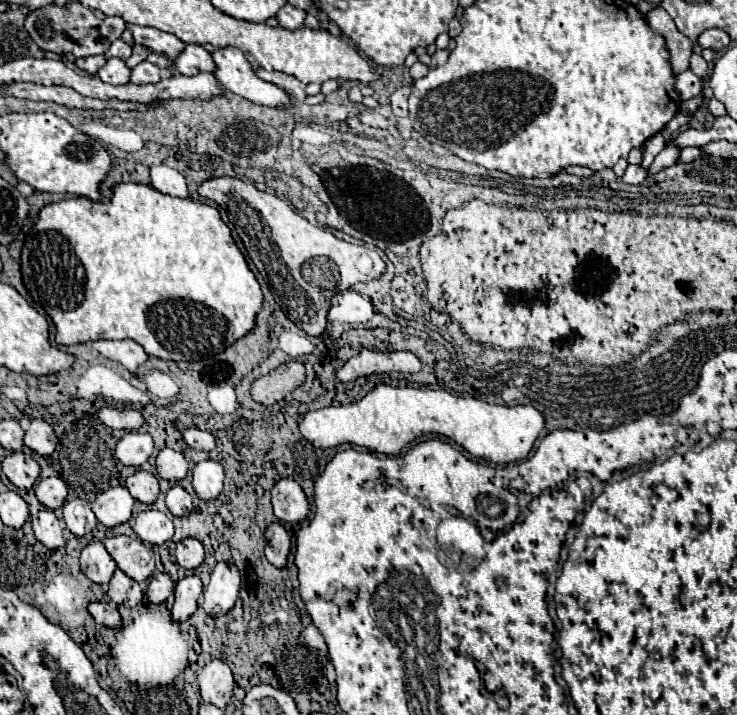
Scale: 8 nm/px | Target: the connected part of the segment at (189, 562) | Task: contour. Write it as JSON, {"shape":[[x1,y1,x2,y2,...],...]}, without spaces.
{"shape":[[187,538,187,540,181,540,175,548,175,558,177,558,177,564,187,568,187,570,195,570,197,566,201,566,205,554,203,554,203,544,195,538]]}

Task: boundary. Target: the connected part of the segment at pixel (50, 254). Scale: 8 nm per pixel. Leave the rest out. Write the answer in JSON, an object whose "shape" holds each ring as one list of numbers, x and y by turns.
{"shape":[[117,184,113,190,113,198,109,202,93,202,89,198,71,198,63,202,53,202,47,204,41,214,37,224,33,226,31,234,25,240,23,252,21,252,21,272,23,272,23,282,29,290,29,294,35,298,35,302,53,318,53,324,57,328,55,342,69,346,69,344,79,344,79,342,89,342,89,340,123,340,131,338,137,344,145,348,149,356,157,356,163,360,187,360,187,362,199,362,203,358,209,358,213,354,219,354,233,346,239,338,249,334,255,328,255,318,263,306,263,294,259,288,259,282,251,268,245,262,243,252,239,246,233,242,229,226,221,220,219,210,213,206,207,206,199,200,183,200,183,198,173,198,165,196,153,186,143,186,143,184]]}

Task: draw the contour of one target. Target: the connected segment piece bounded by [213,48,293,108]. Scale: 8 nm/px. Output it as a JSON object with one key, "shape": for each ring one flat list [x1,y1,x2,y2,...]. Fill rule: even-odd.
{"shape":[[219,48,213,52,213,60,217,64,215,78,227,90,261,106,289,108,293,104,285,90,261,80,255,74,255,66,245,58,239,48]]}

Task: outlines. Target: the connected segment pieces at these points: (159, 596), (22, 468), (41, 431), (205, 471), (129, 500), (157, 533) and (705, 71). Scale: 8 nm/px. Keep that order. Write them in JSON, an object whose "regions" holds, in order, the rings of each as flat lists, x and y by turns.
{"regions":[[[167,574,153,576,153,580,149,582,149,588,145,592,145,596,151,604,163,604,171,594,173,594,173,582]],[[13,452,3,460,3,474,17,488,31,488,39,478,39,464,25,452]],[[31,420,31,426,25,432,25,446,37,452,39,456,51,456,57,444,53,428,45,420]],[[203,460,193,470,195,494,197,494,197,498,201,498,205,502,217,500,217,496,223,492,223,482,225,482,225,474,223,474,223,466,219,462]],[[109,488,107,492,99,494,93,502,93,512,97,516,97,522,103,526,119,526,131,518,133,512,133,496,127,492,127,488]],[[151,508,137,514,133,530,145,544,165,544,173,536,173,522,163,512]],[[693,54,691,56,691,72,695,74,695,76,699,76,701,78,701,84,705,84,705,80,707,80,707,76,709,76,709,68,707,68,707,62,703,60,703,56,701,54]]]}

